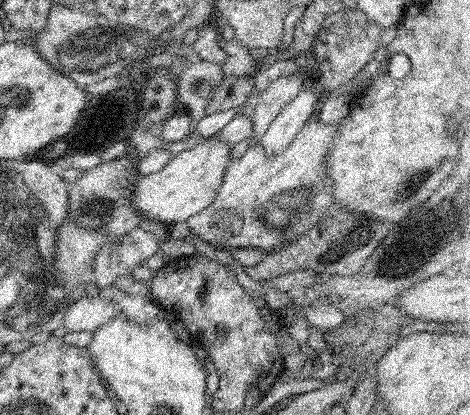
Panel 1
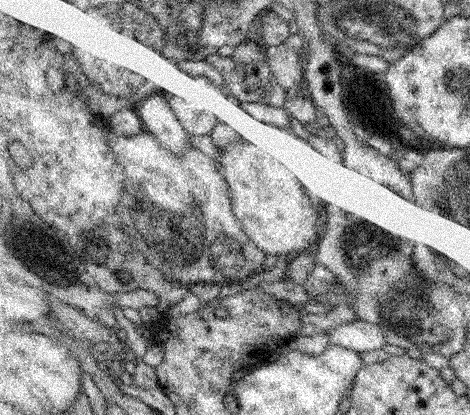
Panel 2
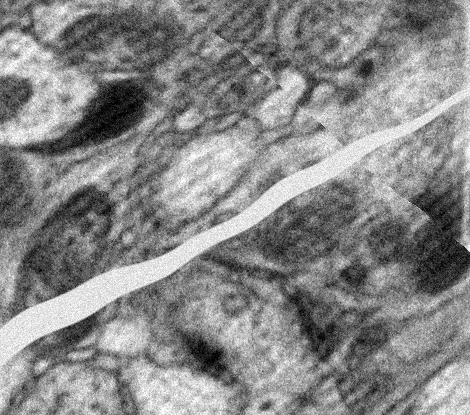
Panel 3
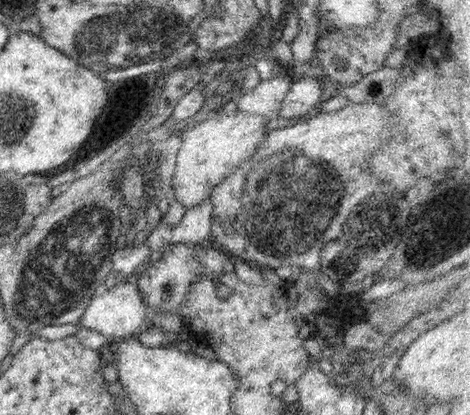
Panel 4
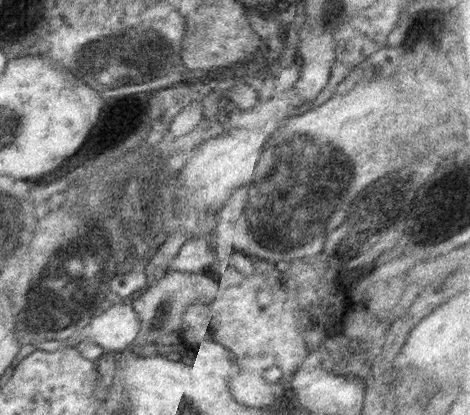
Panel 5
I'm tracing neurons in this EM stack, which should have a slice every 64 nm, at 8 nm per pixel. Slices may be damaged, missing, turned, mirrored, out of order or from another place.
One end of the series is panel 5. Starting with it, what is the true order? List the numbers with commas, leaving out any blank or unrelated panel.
5, 4, 3, 2, 1

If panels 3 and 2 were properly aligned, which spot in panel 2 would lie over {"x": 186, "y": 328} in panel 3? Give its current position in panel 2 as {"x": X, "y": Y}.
{"x": 279, "y": 332}

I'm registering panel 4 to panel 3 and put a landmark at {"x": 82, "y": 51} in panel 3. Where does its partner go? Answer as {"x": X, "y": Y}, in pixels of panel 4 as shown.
{"x": 87, "y": 55}

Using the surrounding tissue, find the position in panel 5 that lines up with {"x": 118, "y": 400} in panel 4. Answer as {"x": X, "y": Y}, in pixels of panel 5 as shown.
{"x": 113, "y": 406}

